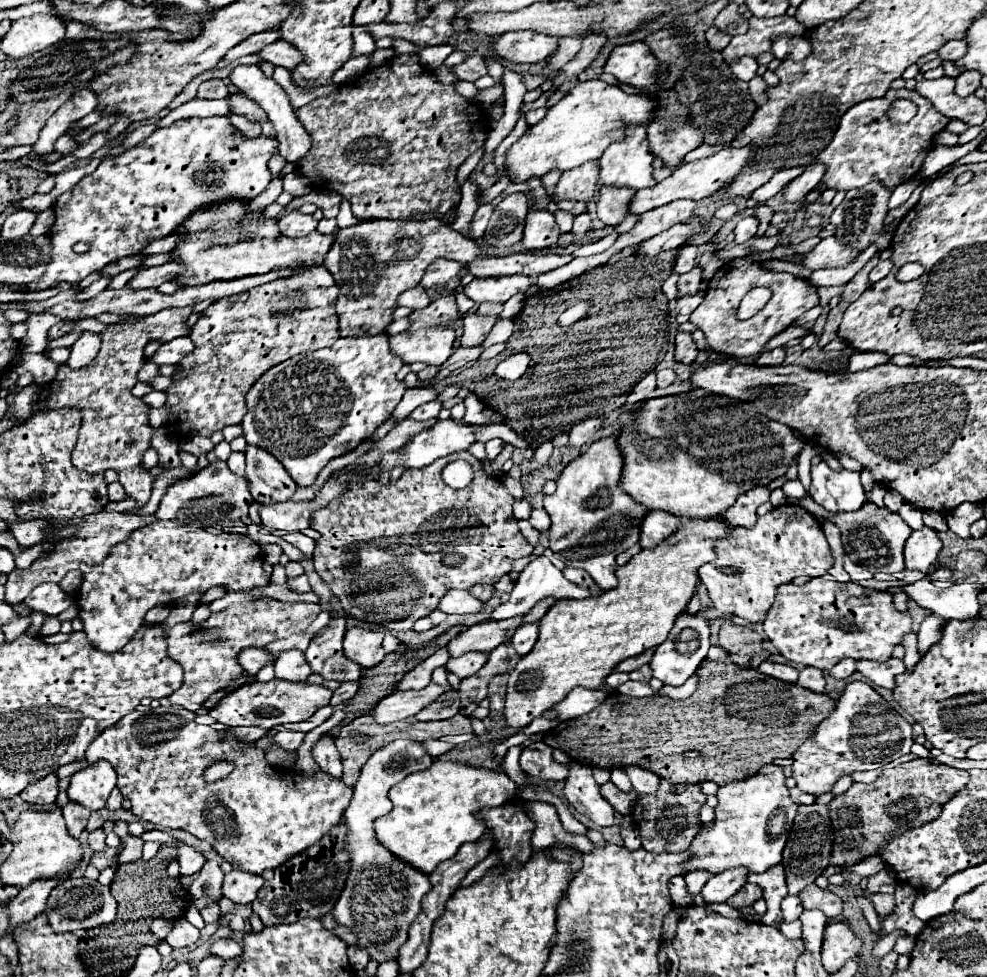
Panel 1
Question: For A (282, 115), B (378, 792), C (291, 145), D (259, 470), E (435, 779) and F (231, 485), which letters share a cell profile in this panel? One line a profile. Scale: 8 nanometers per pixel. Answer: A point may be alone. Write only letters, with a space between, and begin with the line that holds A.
A C
B
D
E
F

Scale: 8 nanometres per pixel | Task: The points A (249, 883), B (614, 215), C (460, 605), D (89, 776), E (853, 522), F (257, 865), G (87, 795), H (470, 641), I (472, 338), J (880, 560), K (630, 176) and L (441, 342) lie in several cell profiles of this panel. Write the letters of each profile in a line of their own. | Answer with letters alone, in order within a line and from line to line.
A
B
C
D G
E J
F
H
I
K
L

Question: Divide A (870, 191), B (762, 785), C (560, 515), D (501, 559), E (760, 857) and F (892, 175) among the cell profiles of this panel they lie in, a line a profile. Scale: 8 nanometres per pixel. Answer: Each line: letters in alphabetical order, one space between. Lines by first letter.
A
B E
C
D
F

